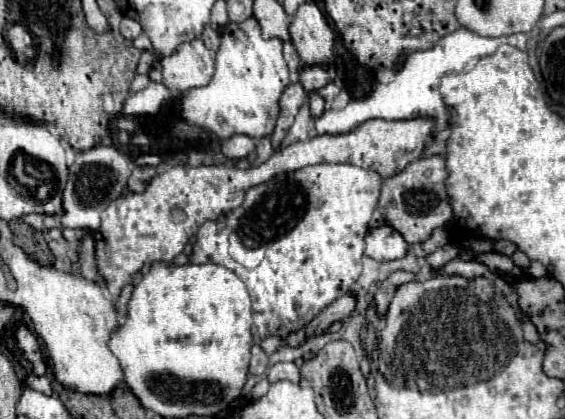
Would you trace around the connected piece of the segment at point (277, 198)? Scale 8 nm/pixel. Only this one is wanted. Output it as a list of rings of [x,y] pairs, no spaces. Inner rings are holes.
[[[323,163],[323,165],[311,165],[311,167],[303,167],[303,169],[297,169],[297,171],[291,171],[291,173],[279,173],[277,177],[269,179],[267,183],[261,183],[261,185],[255,185],[253,189],[249,189],[245,201],[241,207],[233,209],[233,213],[225,213],[223,219],[217,219],[217,221],[205,221],[201,225],[201,229],[197,231],[197,243],[193,245],[193,253],[191,253],[191,263],[217,263],[217,265],[225,265],[227,269],[231,269],[231,263],[239,263],[245,271],[241,273],[241,279],[245,277],[245,285],[251,293],[251,301],[253,301],[253,325],[257,329],[257,335],[261,339],[269,337],[269,335],[279,335],[279,337],[285,337],[293,331],[299,331],[303,329],[313,317],[317,317],[317,313],[321,313],[329,303],[333,303],[337,297],[349,293],[351,285],[357,281],[357,277],[361,275],[361,257],[365,253],[365,237],[367,237],[367,231],[369,231],[369,221],[371,221],[371,215],[373,215],[373,209],[377,205],[377,199],[379,199],[379,193],[381,193],[381,175],[373,169],[361,169],[361,167],[355,167],[355,165],[335,165],[335,163]],[[231,237],[237,237],[237,259],[233,257],[231,253]]]

